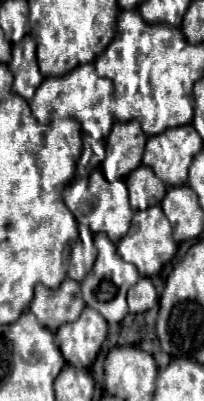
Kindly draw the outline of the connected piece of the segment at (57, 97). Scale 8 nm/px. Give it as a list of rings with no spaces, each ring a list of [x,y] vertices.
[[[82,64],[66,76],[46,78],[30,100],[32,114],[40,124],[50,124],[54,118],[74,118],[84,126],[84,132],[94,140],[108,136],[114,118],[112,118],[112,100],[114,86],[108,78],[100,78],[94,70],[94,64]]]

